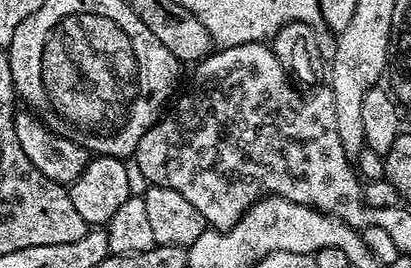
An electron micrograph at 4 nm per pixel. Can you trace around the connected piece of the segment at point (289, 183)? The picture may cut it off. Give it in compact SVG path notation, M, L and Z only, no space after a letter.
M267 42L243 43L233 47L220 47L204 56L199 63L195 64L192 75L192 84L188 87L188 92L175 100L176 108L172 112L167 112L163 121L157 122L142 137L140 144L136 146L134 160L136 167L149 180L147 181L154 187L165 187L174 189L174 193L182 193L194 209L204 219L209 228L217 231L228 231L243 215L247 215L251 207L256 206L265 197L275 197L277 199L288 199L292 203L301 203L304 207L315 207L317 211L325 213L338 212L338 197L334 195L332 182L329 182L328 171L332 167L340 167L340 163L349 163L350 156L344 152L342 141L338 137L338 125L336 124L336 114L334 113L334 93L331 86L320 85L315 88L313 95L299 95L287 73L282 69L278 61L275 50Z

